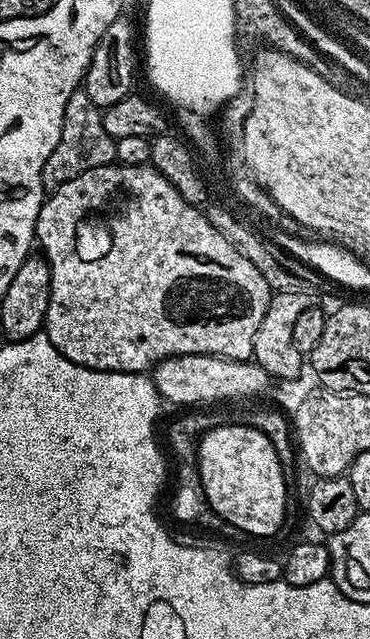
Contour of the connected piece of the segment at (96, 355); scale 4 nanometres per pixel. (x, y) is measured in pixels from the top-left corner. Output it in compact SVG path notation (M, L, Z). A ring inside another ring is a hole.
M112 162L107 167L97 167L96 169L88 169L88 173L80 173L80 177L72 177L72 181L64 181L59 187L53 188L43 198L42 208L38 214L36 221L37 246L42 246L41 254L44 256L46 264L50 267L50 300L48 301L48 309L46 310L46 322L44 324L44 333L52 341L52 345L56 345L56 349L64 357L68 357L68 361L72 361L81 367L91 367L97 371L132 371L135 373L146 373L158 366L160 361L164 361L171 355L218 355L222 359L241 359L249 360L254 354L254 342L256 341L256 329L260 329L260 321L264 321L264 313L270 304L271 290L268 281L260 273L260 269L256 269L256 265L252 265L252 261L248 261L245 250L239 249L222 234L214 228L213 223L205 214L201 215L199 208L195 204L184 201L184 197L180 197L180 193L172 185L172 181L168 181L168 177L163 175L152 166L145 167L123 167L117 162Z

